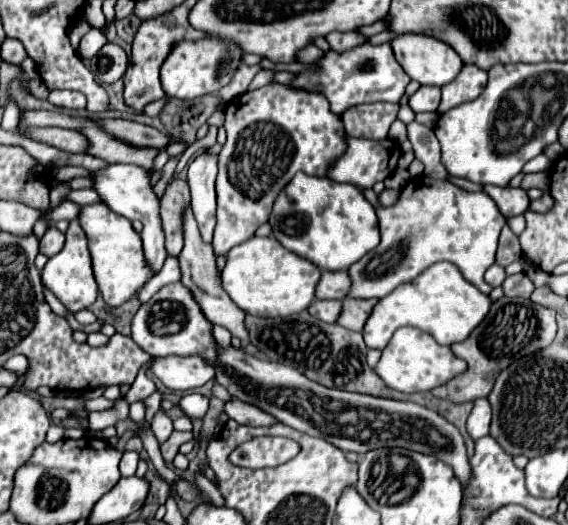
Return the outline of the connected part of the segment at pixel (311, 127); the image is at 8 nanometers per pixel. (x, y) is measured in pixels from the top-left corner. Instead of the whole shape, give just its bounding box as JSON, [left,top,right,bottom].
[211,85,345,257]

